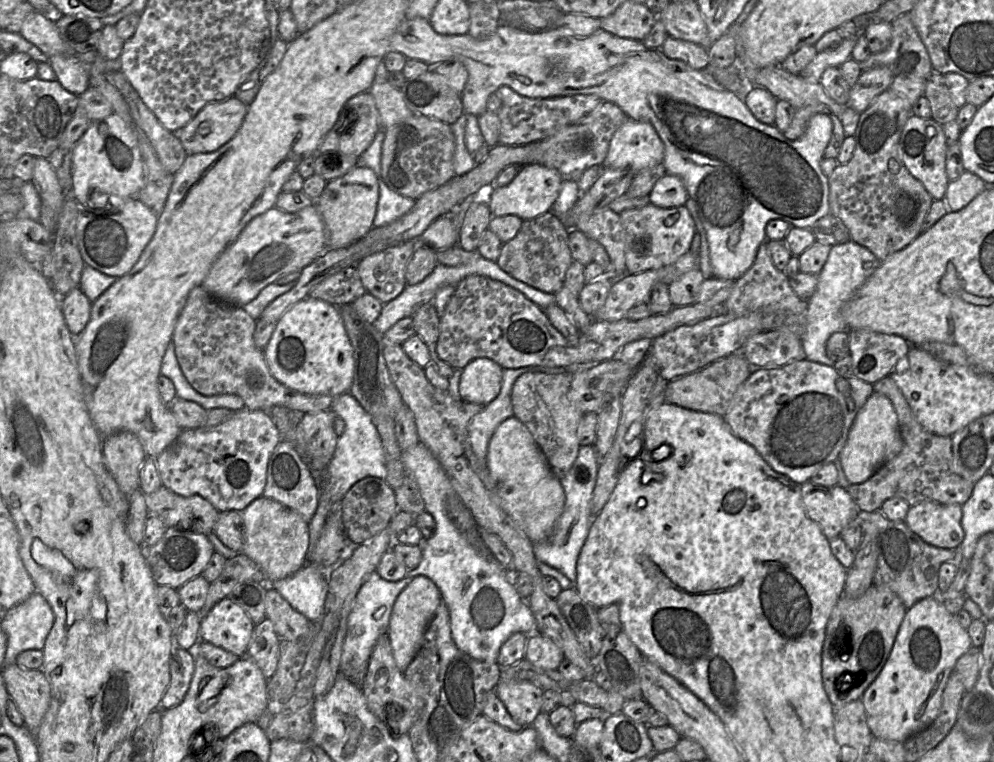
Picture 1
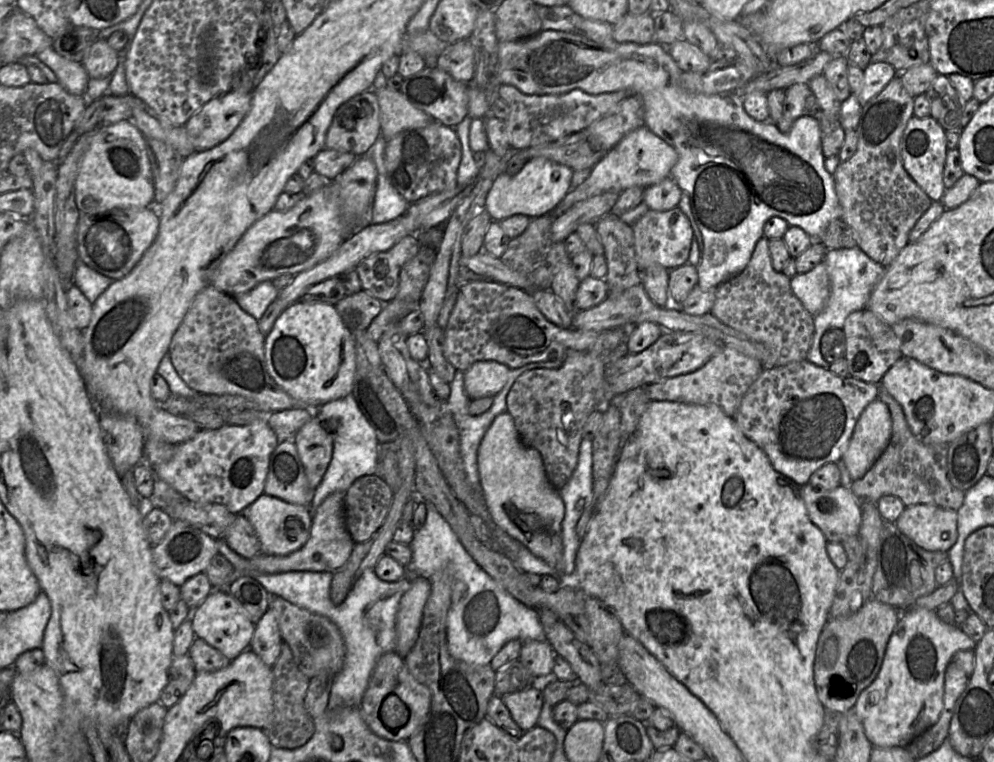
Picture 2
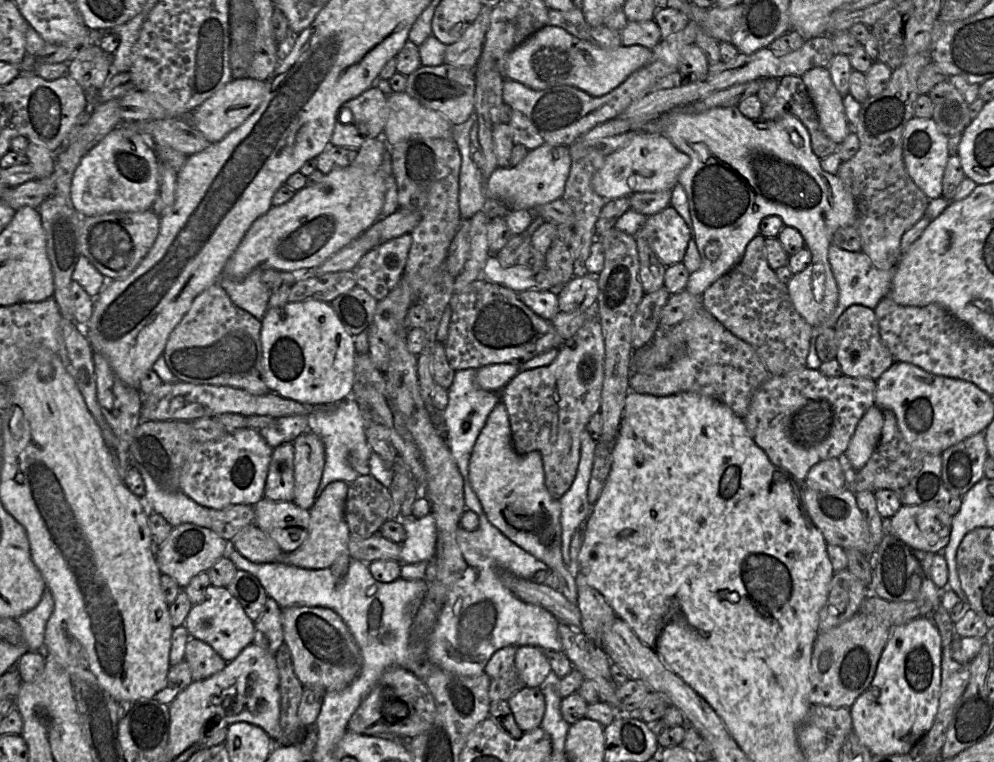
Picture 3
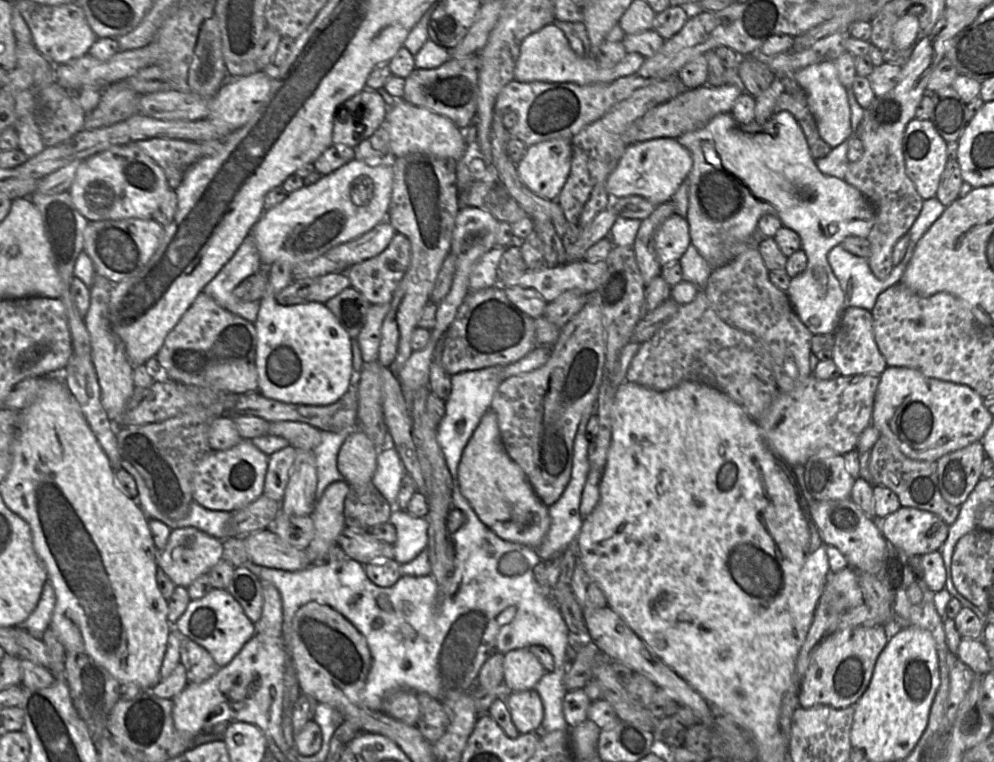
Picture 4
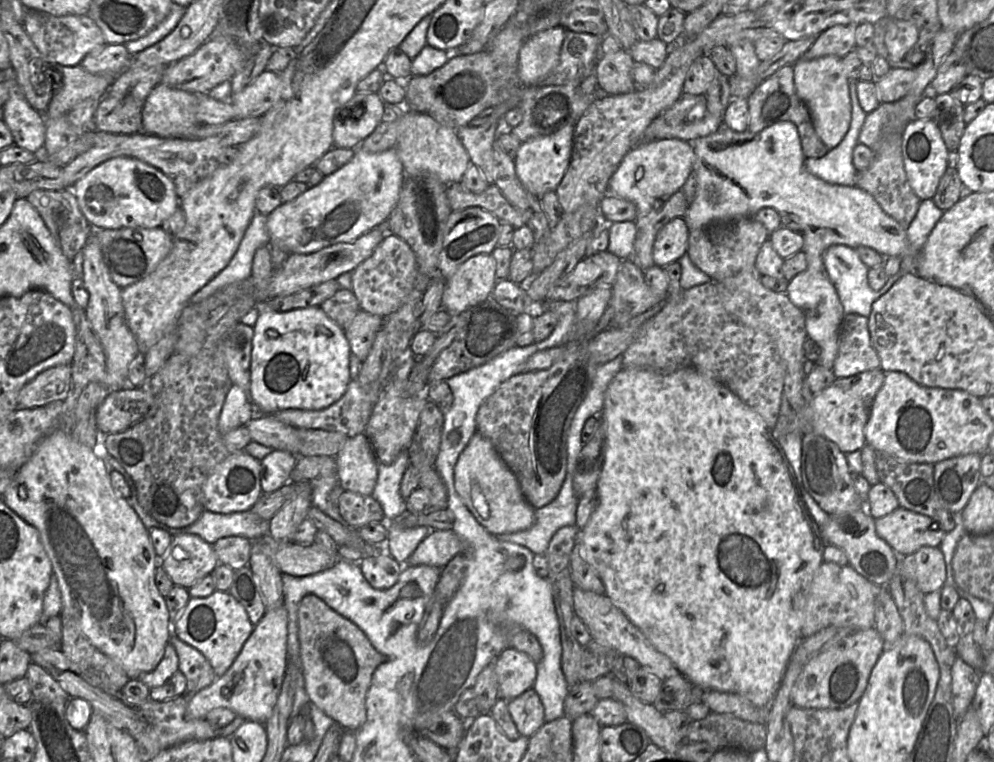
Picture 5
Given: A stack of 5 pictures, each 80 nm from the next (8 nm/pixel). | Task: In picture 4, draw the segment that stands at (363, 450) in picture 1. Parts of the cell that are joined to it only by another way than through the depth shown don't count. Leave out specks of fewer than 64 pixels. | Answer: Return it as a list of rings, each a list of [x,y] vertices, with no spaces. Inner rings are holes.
[[[343,430],[338,433],[322,431],[321,442],[313,451],[318,477],[316,502],[321,499],[325,489],[331,483],[344,480],[344,476],[338,470],[337,458],[343,442],[353,430]]]

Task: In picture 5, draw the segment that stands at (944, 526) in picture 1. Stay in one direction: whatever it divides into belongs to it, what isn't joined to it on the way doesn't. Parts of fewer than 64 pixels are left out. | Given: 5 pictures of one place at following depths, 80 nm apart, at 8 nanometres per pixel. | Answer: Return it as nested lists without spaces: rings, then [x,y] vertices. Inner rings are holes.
[[[898,506],[884,517],[875,519],[879,537],[885,540],[898,556],[910,555],[921,547],[939,547],[948,533],[929,516]]]

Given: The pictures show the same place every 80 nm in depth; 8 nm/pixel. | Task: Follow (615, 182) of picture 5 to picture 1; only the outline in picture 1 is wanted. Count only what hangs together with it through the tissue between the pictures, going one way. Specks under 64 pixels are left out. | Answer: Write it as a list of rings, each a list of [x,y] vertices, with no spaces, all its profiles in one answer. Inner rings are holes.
[[[628,118],[613,134],[602,169],[617,168],[636,174],[663,164],[664,143],[653,125]]]

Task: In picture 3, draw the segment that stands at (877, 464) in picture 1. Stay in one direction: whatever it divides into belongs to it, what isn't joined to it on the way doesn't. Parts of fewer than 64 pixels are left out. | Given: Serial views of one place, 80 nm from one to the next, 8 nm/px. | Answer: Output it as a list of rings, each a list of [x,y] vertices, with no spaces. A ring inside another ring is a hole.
[[[876,404],[859,421],[845,452],[856,471],[861,470],[875,451],[882,434],[884,414]]]

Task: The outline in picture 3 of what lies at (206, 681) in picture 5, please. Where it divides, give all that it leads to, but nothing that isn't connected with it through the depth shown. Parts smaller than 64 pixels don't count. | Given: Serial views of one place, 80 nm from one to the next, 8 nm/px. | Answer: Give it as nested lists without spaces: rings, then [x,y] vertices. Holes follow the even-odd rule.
[[[192,637],[186,643],[184,660],[189,665],[192,681],[211,677],[227,664],[209,644]]]

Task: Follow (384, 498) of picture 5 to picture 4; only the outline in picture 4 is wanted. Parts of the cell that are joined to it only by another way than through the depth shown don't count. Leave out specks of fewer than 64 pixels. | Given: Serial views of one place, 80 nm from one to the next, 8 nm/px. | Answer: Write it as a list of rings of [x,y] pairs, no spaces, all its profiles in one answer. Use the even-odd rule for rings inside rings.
[[[394,446],[379,449],[372,483],[387,499],[393,510],[398,509],[398,492],[405,473],[406,470],[401,457]]]

